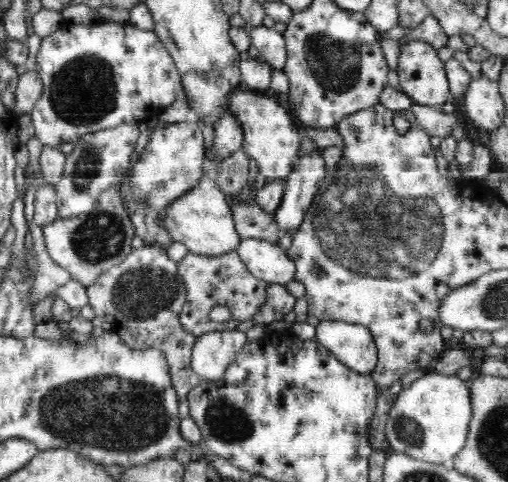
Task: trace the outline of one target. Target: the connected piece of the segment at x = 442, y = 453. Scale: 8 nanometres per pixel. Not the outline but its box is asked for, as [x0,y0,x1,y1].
[386,372,472,465]

